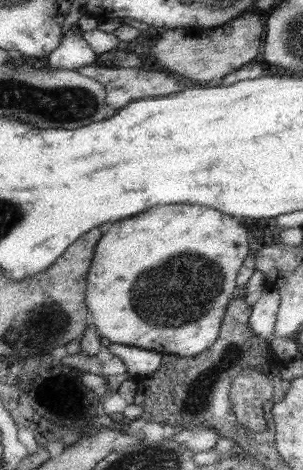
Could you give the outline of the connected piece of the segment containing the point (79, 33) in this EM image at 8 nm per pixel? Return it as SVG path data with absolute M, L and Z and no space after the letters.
M76 23L64 31L58 48L48 55L46 61L47 68L78 71L78 68L96 63L96 52L84 39L83 31Z

